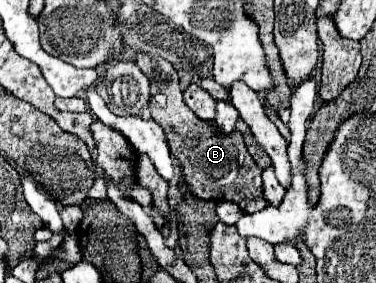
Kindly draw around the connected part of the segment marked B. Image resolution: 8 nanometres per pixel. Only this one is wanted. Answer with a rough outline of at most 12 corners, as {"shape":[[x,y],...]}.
{"shape":[[137,54],[161,124],[201,200],[267,206],[261,170],[235,130],[187,108],[173,64]]}

